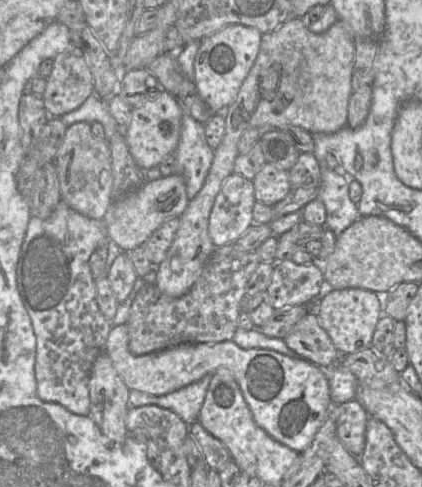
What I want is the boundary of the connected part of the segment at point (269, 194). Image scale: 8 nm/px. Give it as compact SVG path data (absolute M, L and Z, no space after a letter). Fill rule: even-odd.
M266 162L251 181L256 201L266 205L276 204L292 189L288 171L270 162Z

